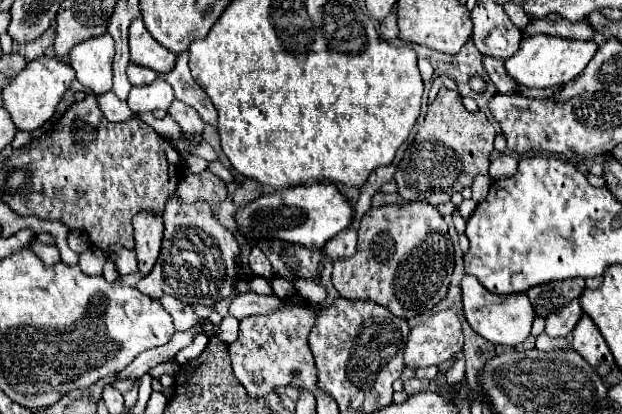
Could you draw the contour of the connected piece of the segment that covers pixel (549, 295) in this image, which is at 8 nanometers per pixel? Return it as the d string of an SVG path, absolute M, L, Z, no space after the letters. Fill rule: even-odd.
M566 279L566 281L552 281L544 285L530 287L526 291L536 315L548 317L552 311L566 307L584 291L584 279Z

